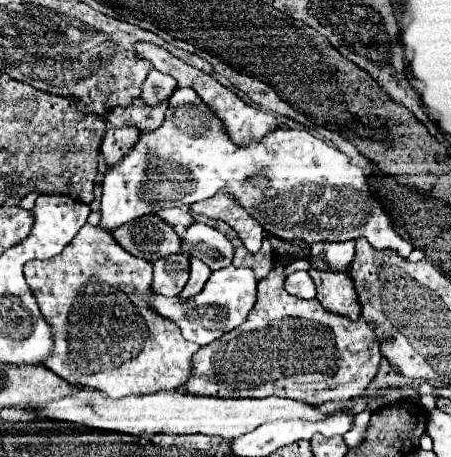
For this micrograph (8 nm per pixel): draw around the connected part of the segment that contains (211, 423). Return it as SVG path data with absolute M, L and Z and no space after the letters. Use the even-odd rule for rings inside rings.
M75 388L73 396L61 398L51 402L49 406L37 410L39 418L51 418L51 420L65 420L81 426L89 426L103 432L121 432L121 434L207 434L207 436L221 436L225 440L239 438L251 430L255 430L259 424L271 422L271 420L323 420L327 414L321 414L315 406L309 406L305 402L287 400L287 398L235 398L235 400L223 400L223 398L209 398L209 396L191 396L183 394L181 390L169 390L169 392L155 392L147 396L127 396L113 400L105 396L99 390L89 388ZM89 398L93 398L93 406L89 406Z

